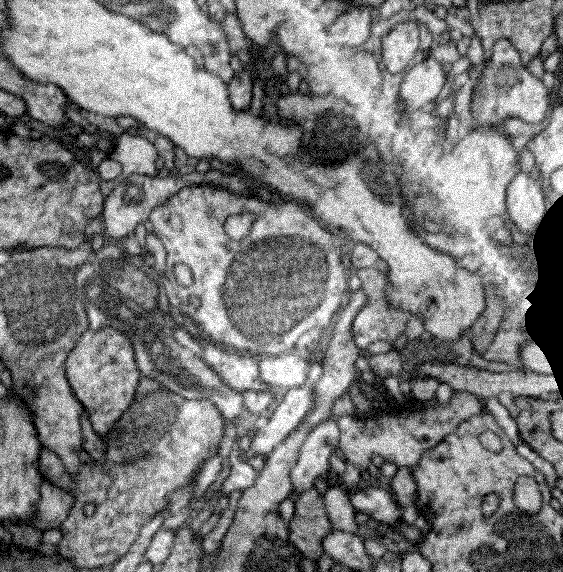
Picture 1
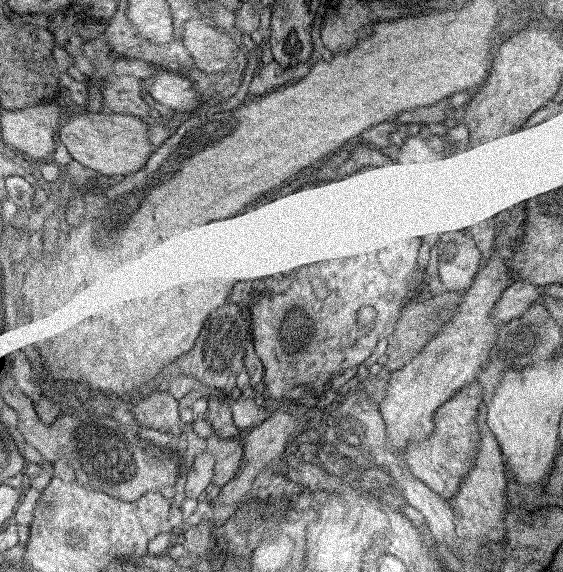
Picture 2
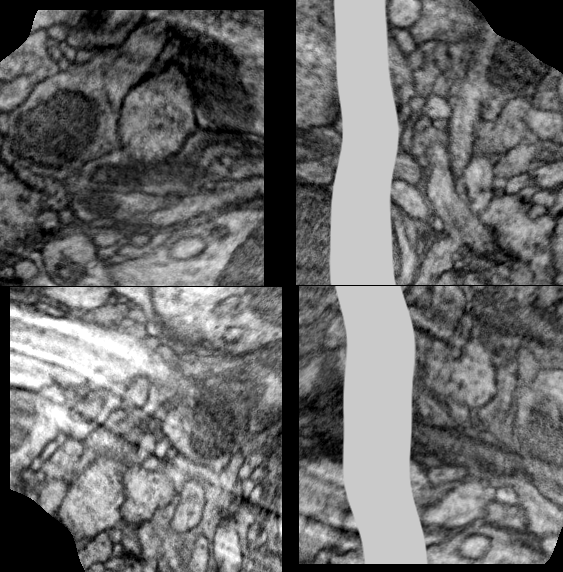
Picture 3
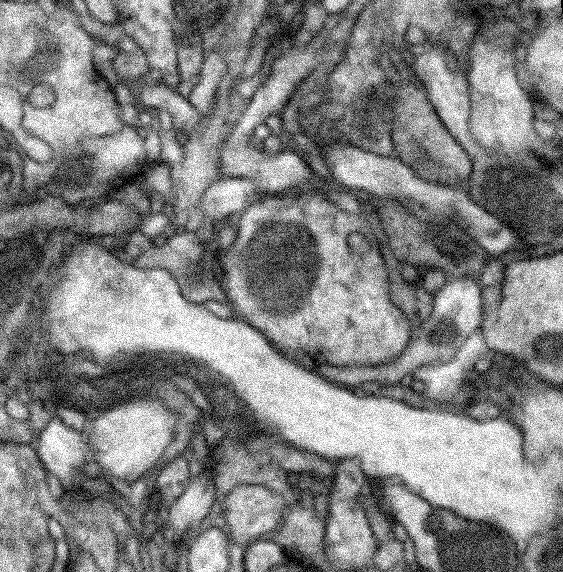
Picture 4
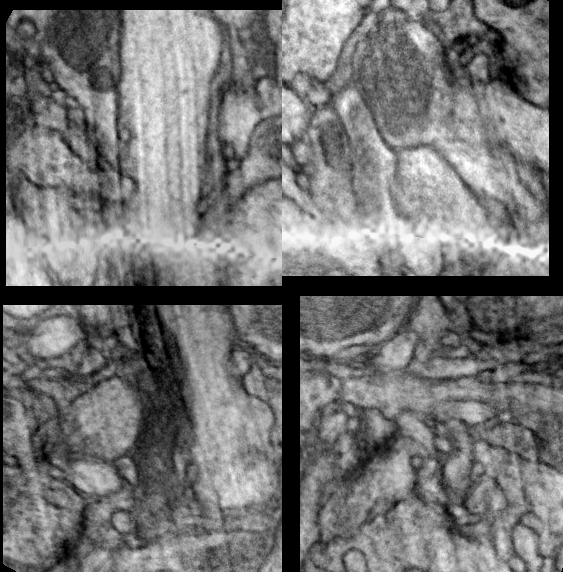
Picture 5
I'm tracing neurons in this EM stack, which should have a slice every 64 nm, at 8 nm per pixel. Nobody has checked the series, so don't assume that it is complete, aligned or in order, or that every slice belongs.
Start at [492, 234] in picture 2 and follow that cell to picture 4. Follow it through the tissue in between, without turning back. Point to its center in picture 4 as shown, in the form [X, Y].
[492, 299]

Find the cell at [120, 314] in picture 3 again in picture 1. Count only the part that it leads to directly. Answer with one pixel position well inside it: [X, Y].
[164, 148]

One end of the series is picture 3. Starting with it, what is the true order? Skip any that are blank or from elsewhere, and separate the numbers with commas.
3, 1, 5, 4, 2

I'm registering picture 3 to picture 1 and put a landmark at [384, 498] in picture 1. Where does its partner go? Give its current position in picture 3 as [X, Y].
[551, 181]

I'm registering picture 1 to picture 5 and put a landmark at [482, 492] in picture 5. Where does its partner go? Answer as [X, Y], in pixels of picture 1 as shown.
[382, 533]

